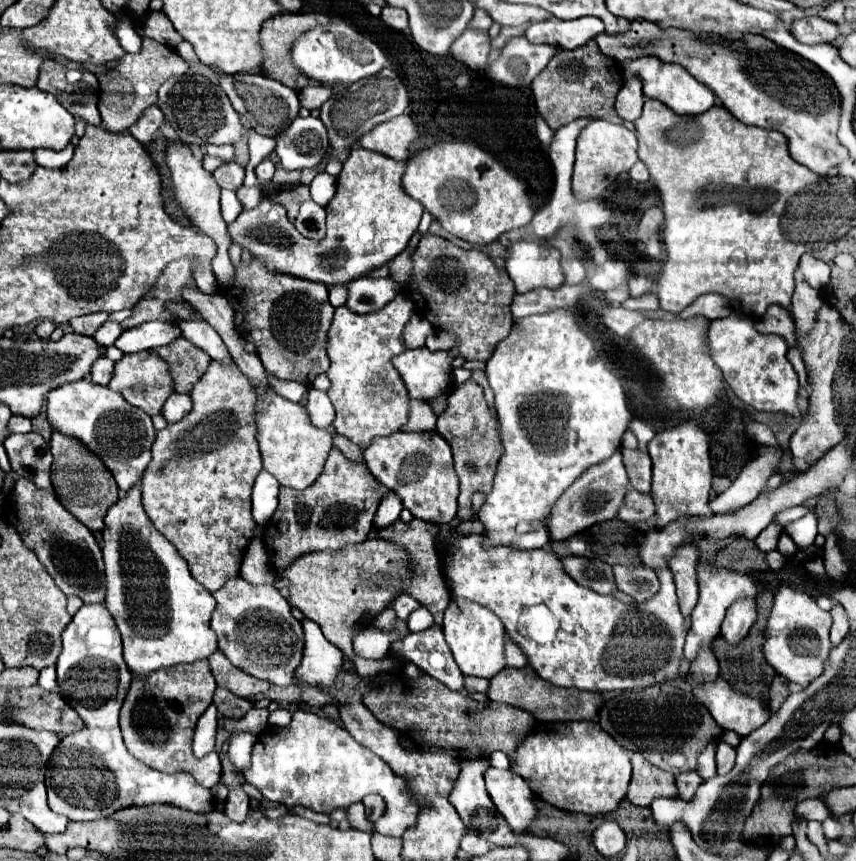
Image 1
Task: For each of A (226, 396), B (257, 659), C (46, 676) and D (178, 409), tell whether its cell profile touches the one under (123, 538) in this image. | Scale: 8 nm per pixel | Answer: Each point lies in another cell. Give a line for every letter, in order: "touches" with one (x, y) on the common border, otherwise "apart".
A: touches (171, 543)
B: touches (210, 620)
C: apart
D: apart

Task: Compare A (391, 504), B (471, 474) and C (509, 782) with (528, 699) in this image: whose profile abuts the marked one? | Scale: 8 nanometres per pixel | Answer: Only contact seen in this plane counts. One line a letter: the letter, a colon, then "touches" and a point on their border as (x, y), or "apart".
A: apart
B: apart
C: apart

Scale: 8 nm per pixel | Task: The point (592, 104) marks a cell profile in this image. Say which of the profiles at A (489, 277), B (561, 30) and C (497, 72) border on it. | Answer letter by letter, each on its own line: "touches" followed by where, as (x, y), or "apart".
A: apart
B: touches (579, 46)
C: touches (542, 69)

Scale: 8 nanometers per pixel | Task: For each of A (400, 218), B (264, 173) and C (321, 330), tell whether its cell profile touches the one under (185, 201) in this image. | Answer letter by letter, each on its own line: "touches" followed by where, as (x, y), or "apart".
A: touches (228, 234)
B: apart
C: touches (234, 278)

